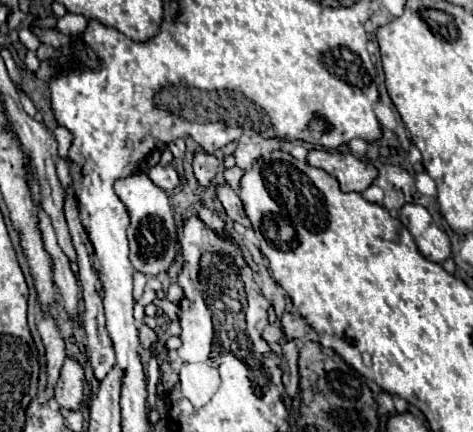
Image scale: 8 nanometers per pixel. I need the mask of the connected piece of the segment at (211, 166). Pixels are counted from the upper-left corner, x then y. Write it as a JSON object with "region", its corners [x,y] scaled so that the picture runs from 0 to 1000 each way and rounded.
{"region":[[[414,352],[410,356],[410,403],[419,426],[438,433],[448,412],[457,407],[465,384],[465,370],[452,356],[436,356],[436,352]]]}

